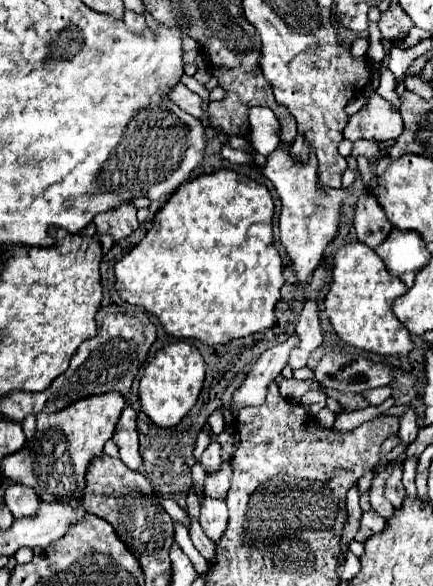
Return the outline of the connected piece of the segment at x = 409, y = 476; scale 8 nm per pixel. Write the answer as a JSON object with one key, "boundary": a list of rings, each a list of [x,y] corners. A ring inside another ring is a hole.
{"boundary":[[[407,457],[403,463],[403,485],[407,489],[407,495],[415,497],[415,467],[417,467],[417,457]]]}

